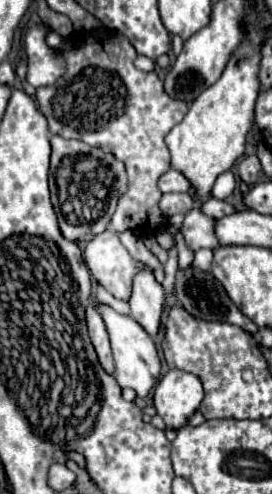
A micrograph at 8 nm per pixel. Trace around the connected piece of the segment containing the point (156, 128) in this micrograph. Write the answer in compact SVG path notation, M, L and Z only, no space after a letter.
M120 31L94 33L68 49L54 51L64 59L66 71L54 85L36 89L38 109L46 117L50 133L100 147L122 161L126 165L128 191L118 199L110 229L130 229L138 235L154 233L166 221L166 215L158 209L162 193L156 185L158 175L170 169L164 135L186 115L188 105L170 97L154 71L144 73L134 67L138 55Z

